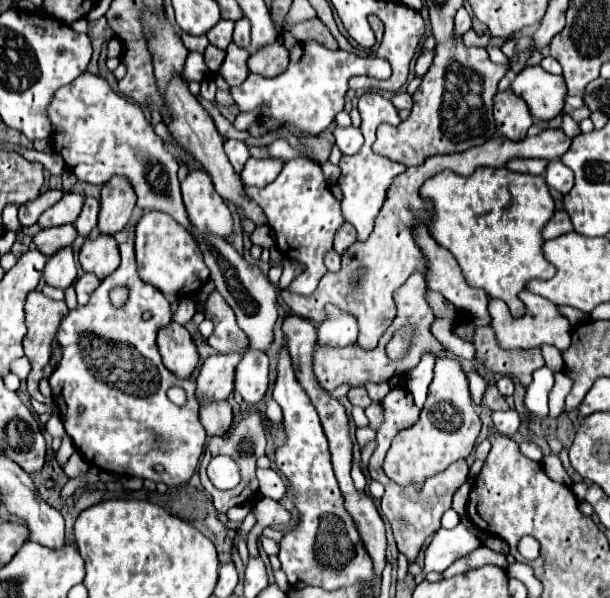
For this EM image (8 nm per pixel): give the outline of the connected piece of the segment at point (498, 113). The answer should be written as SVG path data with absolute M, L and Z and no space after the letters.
M511 90L495 94L493 116L495 116L499 130L509 140L525 138L529 126L533 124L531 112L527 110L527 104L523 102L523 98L515 96Z

